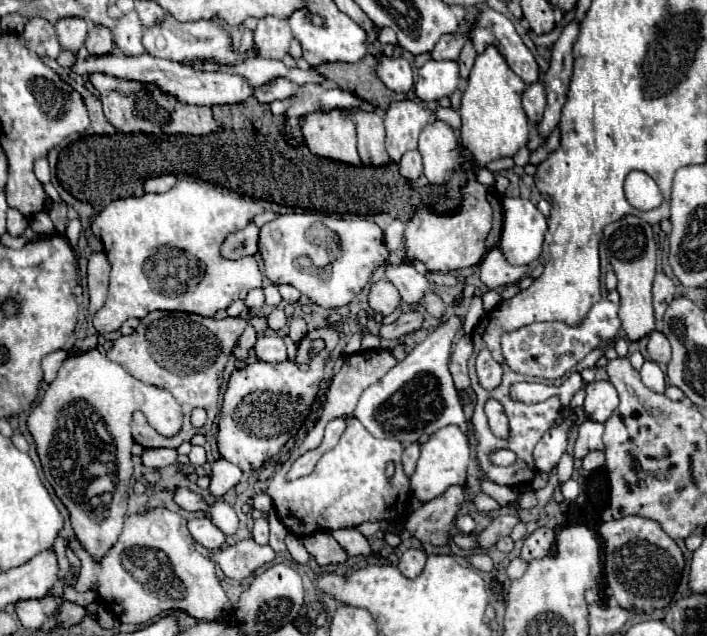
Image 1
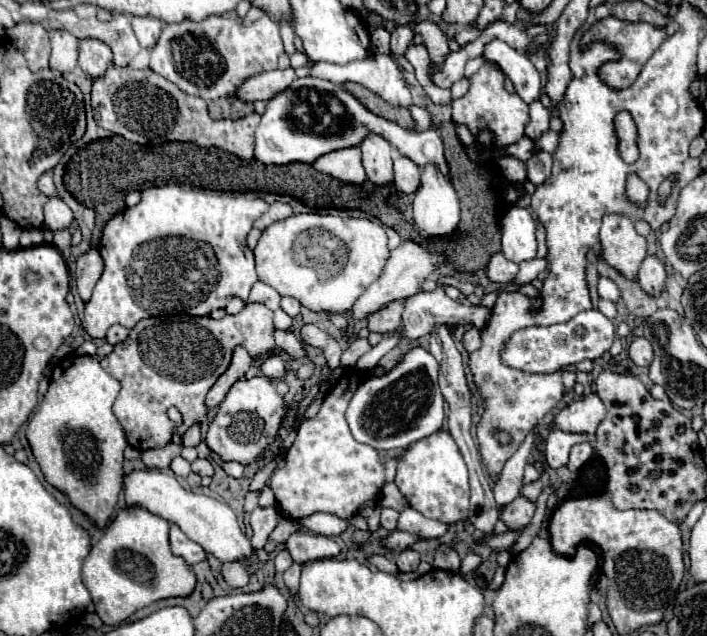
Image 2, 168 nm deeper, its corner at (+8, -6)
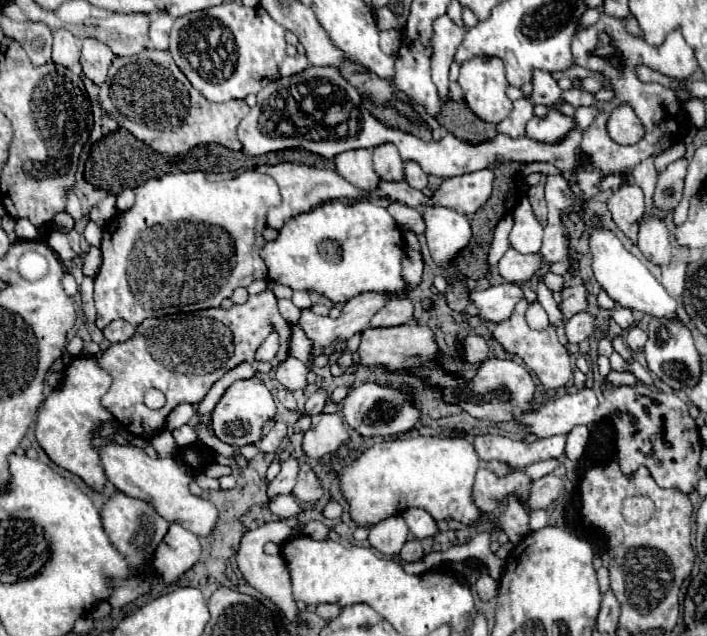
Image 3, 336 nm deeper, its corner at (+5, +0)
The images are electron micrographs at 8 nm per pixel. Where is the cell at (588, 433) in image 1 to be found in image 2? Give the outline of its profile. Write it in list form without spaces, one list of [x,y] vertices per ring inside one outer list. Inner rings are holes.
[[[554,429],[546,439],[546,461],[548,461],[548,465],[552,469],[566,465],[570,449],[578,443],[584,443],[584,441],[590,441],[590,437],[584,433],[566,433],[566,431]]]

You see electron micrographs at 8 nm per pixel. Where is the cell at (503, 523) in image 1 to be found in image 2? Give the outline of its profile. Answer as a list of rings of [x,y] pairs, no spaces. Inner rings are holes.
[[[518,497],[518,499],[514,499],[514,501],[500,513],[500,521],[502,521],[508,529],[520,533],[520,531],[532,521],[534,511],[536,511],[536,503],[528,501],[526,497]]]

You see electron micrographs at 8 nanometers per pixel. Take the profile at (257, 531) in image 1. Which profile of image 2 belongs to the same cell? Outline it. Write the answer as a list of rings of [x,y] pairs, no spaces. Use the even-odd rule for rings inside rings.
[[[270,505],[268,509],[256,507],[250,513],[250,525],[252,525],[250,541],[252,541],[252,545],[256,545],[256,549],[262,549],[268,543],[268,537],[280,519],[282,519],[282,515],[278,513],[276,505]]]

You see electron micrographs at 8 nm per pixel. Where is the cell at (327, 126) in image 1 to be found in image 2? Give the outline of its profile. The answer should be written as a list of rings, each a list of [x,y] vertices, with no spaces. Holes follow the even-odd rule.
[[[348,147],[326,153],[324,157],[318,157],[312,165],[316,165],[320,173],[328,173],[344,183],[362,185],[366,181],[364,167],[360,165],[360,147]]]

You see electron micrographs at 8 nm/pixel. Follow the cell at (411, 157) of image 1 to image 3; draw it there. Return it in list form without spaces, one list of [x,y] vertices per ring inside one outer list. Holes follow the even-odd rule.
[[[413,161],[405,163],[405,181],[415,187],[415,189],[425,189],[427,187],[427,173]]]

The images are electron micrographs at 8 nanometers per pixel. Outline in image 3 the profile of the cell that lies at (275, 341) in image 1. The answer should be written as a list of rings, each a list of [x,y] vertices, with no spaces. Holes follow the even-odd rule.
[[[289,357],[287,361],[283,361],[283,363],[277,367],[275,375],[277,375],[277,381],[279,381],[285,389],[297,391],[297,389],[307,387],[309,367],[307,367],[303,361],[299,361],[299,359],[295,359],[295,357]]]

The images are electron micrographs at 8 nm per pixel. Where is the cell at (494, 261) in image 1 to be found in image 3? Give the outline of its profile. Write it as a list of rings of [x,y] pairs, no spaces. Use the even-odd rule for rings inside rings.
[[[513,247],[507,249],[507,253],[499,261],[499,273],[509,283],[525,283],[533,279],[543,269],[543,259],[537,253],[523,255],[517,253]]]

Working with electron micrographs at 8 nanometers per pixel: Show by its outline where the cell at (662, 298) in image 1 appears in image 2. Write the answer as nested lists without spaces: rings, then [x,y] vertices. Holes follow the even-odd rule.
[[[648,255],[642,263],[642,267],[640,267],[638,279],[640,279],[640,287],[650,297],[658,297],[664,291],[664,285],[666,285],[666,271],[664,271],[662,261],[658,257]]]

